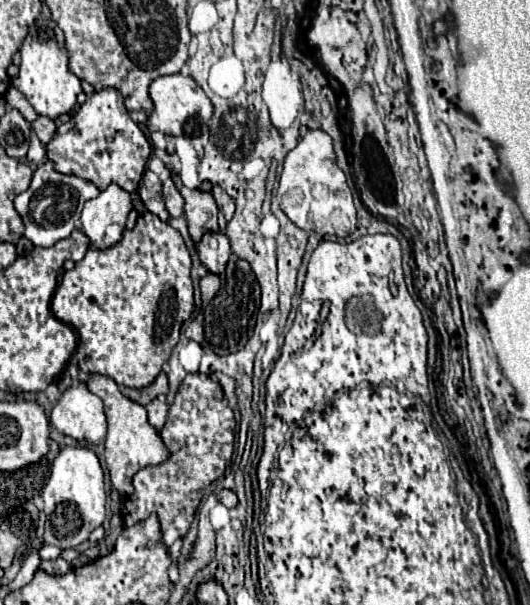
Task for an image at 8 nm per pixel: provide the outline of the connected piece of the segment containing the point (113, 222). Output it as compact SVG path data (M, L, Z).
M115 184L89 200L81 214L81 232L89 238L89 248L107 250L115 246L123 236L131 208L131 196Z

